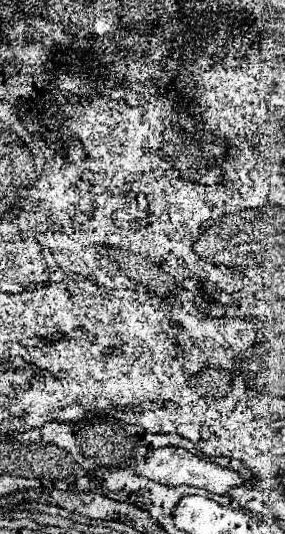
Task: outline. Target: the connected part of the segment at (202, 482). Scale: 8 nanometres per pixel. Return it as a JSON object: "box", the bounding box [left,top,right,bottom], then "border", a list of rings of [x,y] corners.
{"box":[136,446,248,494],"border":[[[174,446],[150,450],[148,456],[146,456],[146,462],[140,468],[136,468],[136,474],[144,476],[144,478],[150,478],[150,480],[156,480],[156,482],[166,484],[166,486],[188,484],[188,486],[196,486],[196,488],[206,488],[206,490],[210,490],[214,494],[228,494],[232,488],[248,484],[236,470],[222,468],[222,466],[210,462],[210,460],[206,462],[204,458],[200,458],[196,454],[190,454],[188,450],[174,448]]]}

